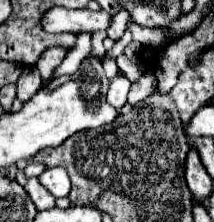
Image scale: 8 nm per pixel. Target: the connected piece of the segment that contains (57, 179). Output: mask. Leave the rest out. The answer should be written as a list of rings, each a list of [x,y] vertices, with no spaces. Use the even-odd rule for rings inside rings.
[[[53,167],[53,169],[45,169],[39,175],[39,183],[53,195],[53,197],[67,197],[71,191],[71,181],[69,175],[63,167]]]

